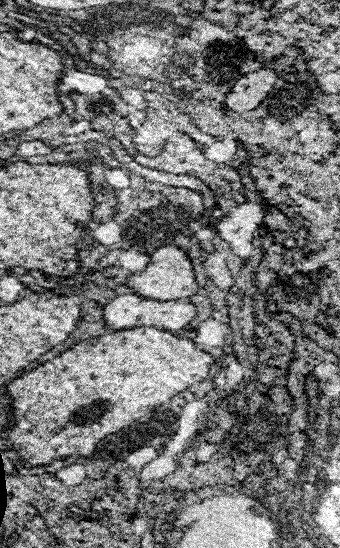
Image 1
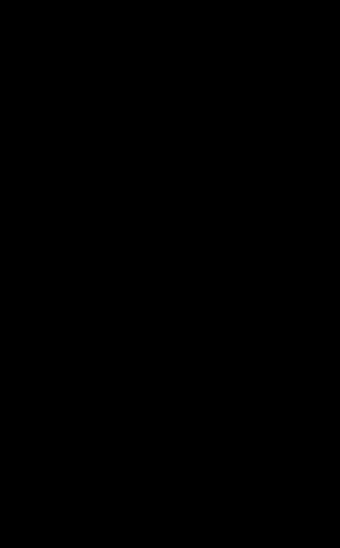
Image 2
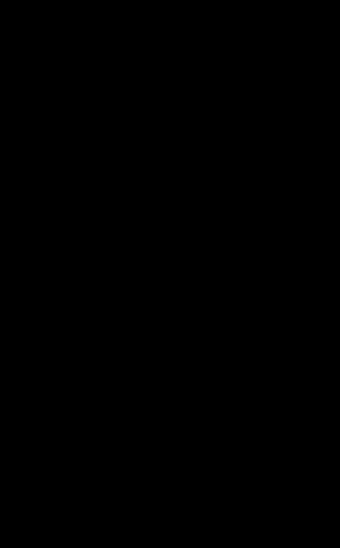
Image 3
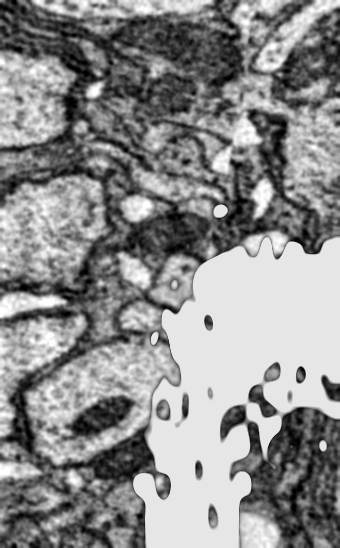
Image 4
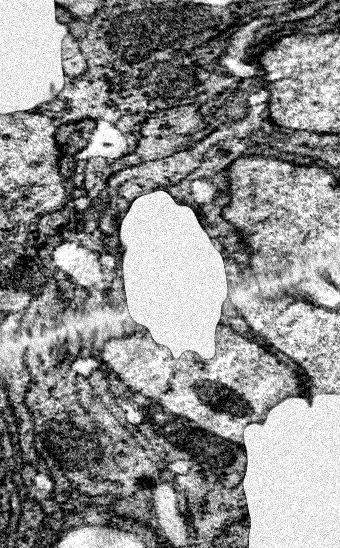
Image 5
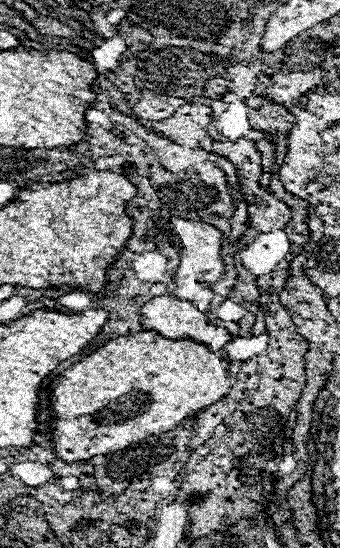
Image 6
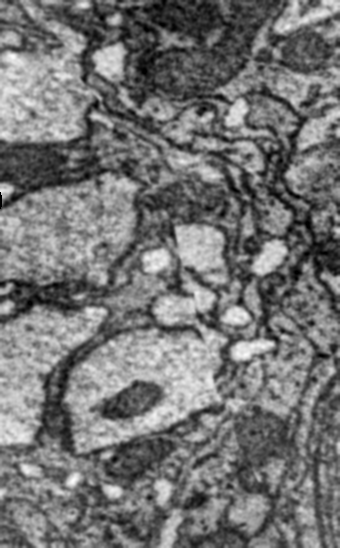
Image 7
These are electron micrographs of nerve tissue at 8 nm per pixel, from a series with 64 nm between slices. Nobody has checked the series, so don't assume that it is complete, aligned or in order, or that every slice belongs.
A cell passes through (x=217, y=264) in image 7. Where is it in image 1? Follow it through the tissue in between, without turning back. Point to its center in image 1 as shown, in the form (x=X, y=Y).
(x=170, y=276)

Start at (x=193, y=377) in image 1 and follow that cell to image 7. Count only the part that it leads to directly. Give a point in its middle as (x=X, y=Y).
(x=146, y=380)

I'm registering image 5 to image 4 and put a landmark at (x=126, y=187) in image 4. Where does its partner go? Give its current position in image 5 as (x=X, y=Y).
(x=215, y=172)

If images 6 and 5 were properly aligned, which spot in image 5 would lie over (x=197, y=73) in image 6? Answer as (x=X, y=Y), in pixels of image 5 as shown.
(x=142, y=88)

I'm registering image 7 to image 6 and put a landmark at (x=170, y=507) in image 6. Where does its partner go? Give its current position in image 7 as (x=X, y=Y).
(x=170, y=504)

